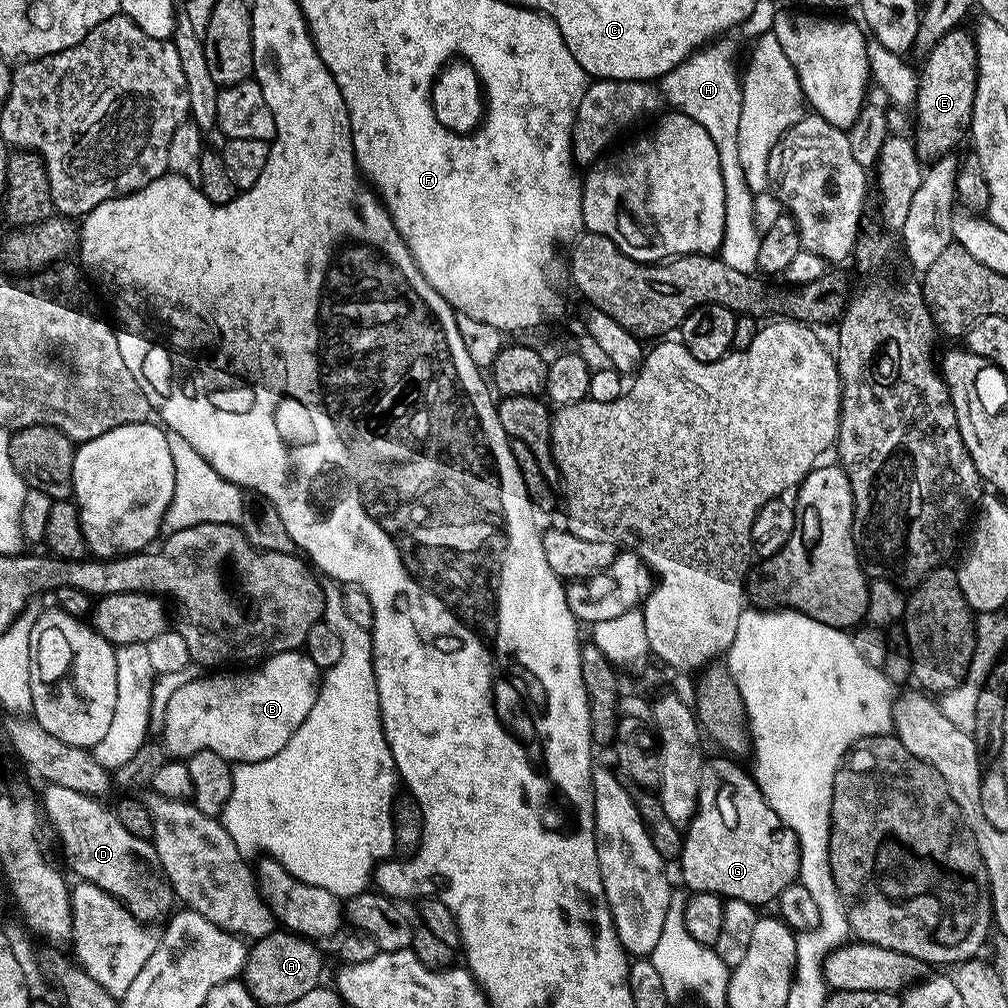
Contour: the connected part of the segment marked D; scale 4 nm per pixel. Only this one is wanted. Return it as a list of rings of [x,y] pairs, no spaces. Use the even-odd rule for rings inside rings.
[[[49,784],[43,790],[43,815],[45,812],[49,822],[56,827],[60,844],[81,881],[97,884],[105,892],[119,898],[141,922],[152,922],[148,920],[164,915],[167,917],[173,911],[172,885],[167,874],[152,863],[158,861],[158,850],[151,840],[134,838],[134,834],[122,826],[115,811],[103,808],[95,796],[87,796],[78,790],[66,790],[66,786],[57,784]],[[144,860],[150,860],[153,865]]]

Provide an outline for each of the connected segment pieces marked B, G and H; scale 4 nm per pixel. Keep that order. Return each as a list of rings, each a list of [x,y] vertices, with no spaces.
[[[303,650],[277,652],[253,668],[256,668],[253,672],[220,670],[215,674],[204,674],[208,676],[200,674],[175,692],[166,708],[162,729],[162,745],[169,757],[187,758],[202,750],[214,750],[214,754],[229,762],[235,757],[240,760],[258,760],[280,748],[292,728],[296,729],[296,724],[303,719],[307,712],[306,704],[316,699],[322,679],[321,669],[316,668],[314,662],[310,662],[307,652]]]
[[[724,756],[705,759],[702,766],[696,810],[683,833],[684,845],[678,861],[680,876],[684,879],[683,887],[689,893],[709,892],[721,898],[763,906],[767,900],[775,901],[779,898],[786,886],[797,883],[800,874],[800,843],[769,806],[767,798],[760,793],[760,787],[753,780],[749,769],[739,768],[734,761],[727,760],[732,758]]]
[[[730,36],[715,39],[712,45],[698,50],[678,66],[665,73],[658,87],[663,99],[694,118],[710,134],[714,146],[738,148],[738,123],[741,117],[741,94],[743,85],[734,74],[734,58],[738,54],[738,42]]]

